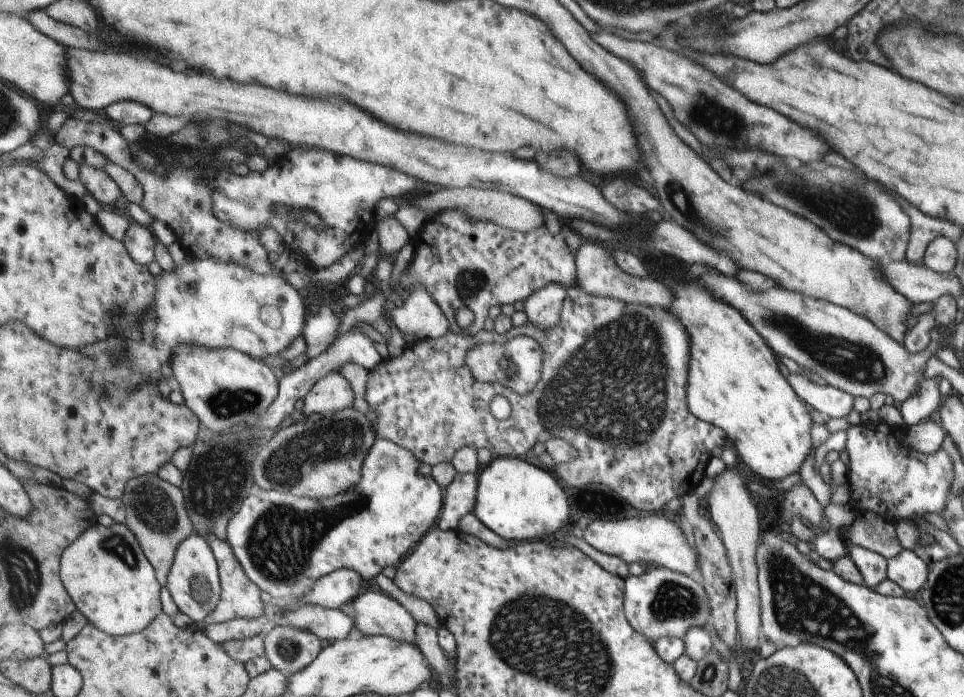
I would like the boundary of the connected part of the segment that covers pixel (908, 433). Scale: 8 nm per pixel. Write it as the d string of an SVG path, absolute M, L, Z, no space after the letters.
M934 416L930 420L906 428L900 442L907 451L912 449L923 454L931 454L942 446L944 434L944 430Z

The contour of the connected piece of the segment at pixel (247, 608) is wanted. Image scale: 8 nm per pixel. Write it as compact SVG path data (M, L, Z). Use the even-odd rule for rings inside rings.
M215 533L208 534L208 541L218 560L222 597L217 608L203 621L202 627L224 623L233 619L258 619L259 616L263 616L265 603L261 598L261 588L247 576L229 541L219 538Z

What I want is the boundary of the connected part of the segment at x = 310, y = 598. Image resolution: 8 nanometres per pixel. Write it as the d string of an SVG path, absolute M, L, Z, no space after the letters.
M350 568L339 569L319 580L316 588L299 599L290 600L293 603L313 603L332 609L337 609L357 597L357 592L363 586L364 578Z

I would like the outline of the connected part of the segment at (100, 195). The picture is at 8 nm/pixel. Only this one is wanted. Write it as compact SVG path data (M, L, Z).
M85 163L81 166L79 180L101 206L113 207L115 202L119 202L121 196L124 196L116 180L105 170L93 165Z

